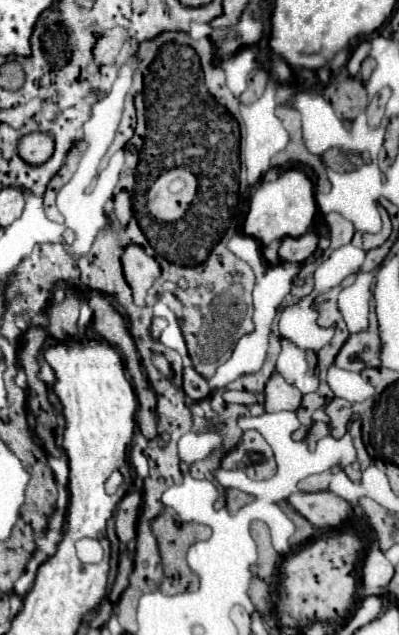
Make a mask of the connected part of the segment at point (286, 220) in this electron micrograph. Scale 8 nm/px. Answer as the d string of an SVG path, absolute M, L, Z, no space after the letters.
M291 167L283 171L275 181L257 183L251 203L249 203L249 213L247 213L243 231L255 237L257 241L261 241L263 245L269 245L271 241L283 239L287 235L291 237L305 235L313 223L315 213L317 213L317 203L315 203L313 181L303 169Z

